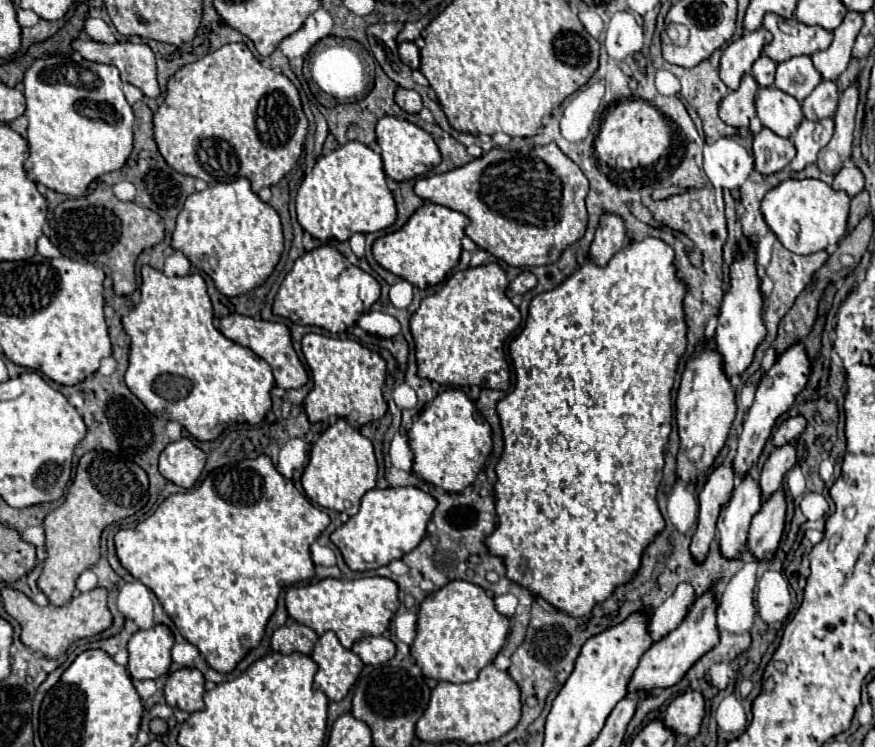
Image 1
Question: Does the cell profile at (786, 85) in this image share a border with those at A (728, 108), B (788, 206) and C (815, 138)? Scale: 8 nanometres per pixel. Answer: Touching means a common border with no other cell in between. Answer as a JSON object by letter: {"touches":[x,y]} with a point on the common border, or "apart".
{"A":"apart","B":"apart","C":"apart"}

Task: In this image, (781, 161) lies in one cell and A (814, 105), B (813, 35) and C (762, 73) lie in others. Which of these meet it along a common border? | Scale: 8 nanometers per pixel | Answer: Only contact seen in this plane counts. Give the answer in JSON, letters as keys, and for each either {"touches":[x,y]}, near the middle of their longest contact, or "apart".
{"A":"apart","B":"apart","C":"apart"}

